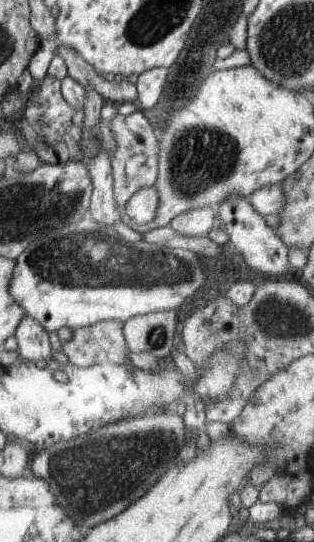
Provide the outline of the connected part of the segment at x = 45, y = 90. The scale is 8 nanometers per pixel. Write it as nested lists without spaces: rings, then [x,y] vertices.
[[[46,75],[41,83],[36,83],[37,91],[35,97],[25,98],[26,108],[18,113],[18,125],[23,128],[25,138],[30,147],[34,149],[43,164],[58,166],[72,158],[72,154],[76,158],[80,158],[78,151],[79,141],[81,138],[81,130],[85,119],[85,112],[82,107],[70,105],[61,94],[61,80]]]

